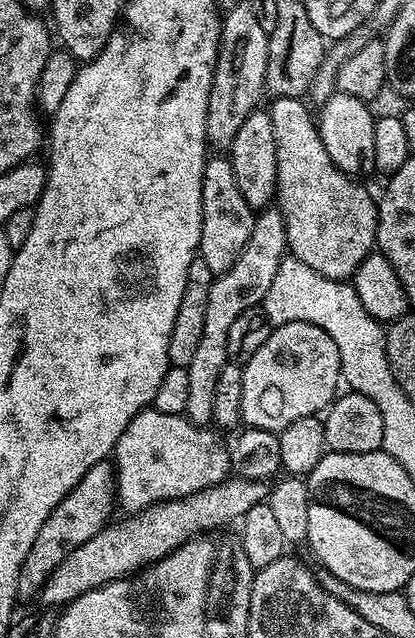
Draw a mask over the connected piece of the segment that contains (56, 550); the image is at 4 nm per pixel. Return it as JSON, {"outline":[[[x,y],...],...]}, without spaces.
{"outline":[[[105,460],[94,464],[67,496],[46,516],[46,524],[38,528],[38,536],[34,536],[34,544],[30,544],[30,552],[26,552],[26,560],[22,560],[22,568],[18,572],[17,595],[21,599],[39,595],[46,584],[47,577],[70,555],[79,545],[86,544],[91,537],[109,525],[108,517],[114,508],[116,493],[116,471],[111,461]]]}

